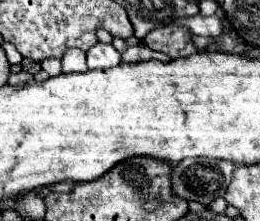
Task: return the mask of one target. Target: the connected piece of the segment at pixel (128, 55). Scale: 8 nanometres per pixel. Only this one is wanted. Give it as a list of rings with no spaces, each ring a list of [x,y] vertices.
[[[136,44],[136,46],[128,46],[124,52],[122,52],[122,62],[124,64],[138,64],[138,62],[146,62],[146,60],[160,60],[160,62],[168,62],[170,58],[162,52],[156,52],[156,50],[150,50],[148,46],[144,44]]]

